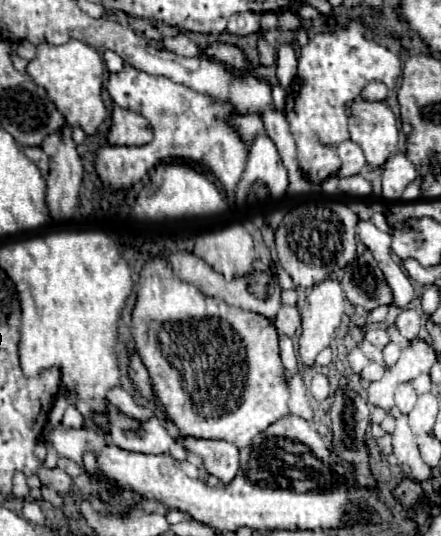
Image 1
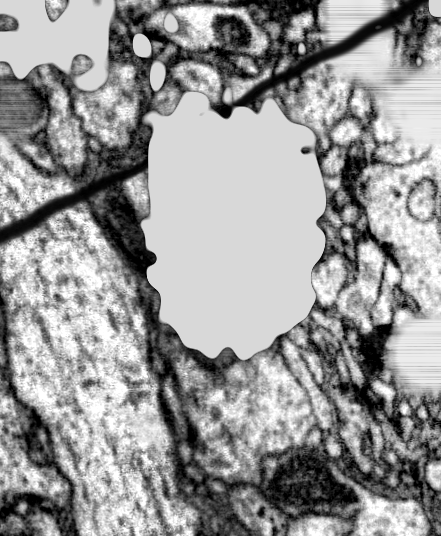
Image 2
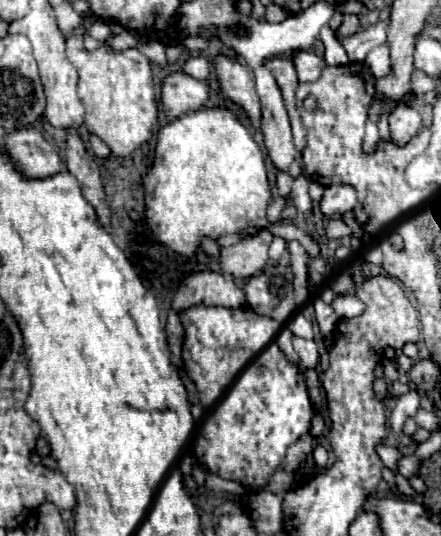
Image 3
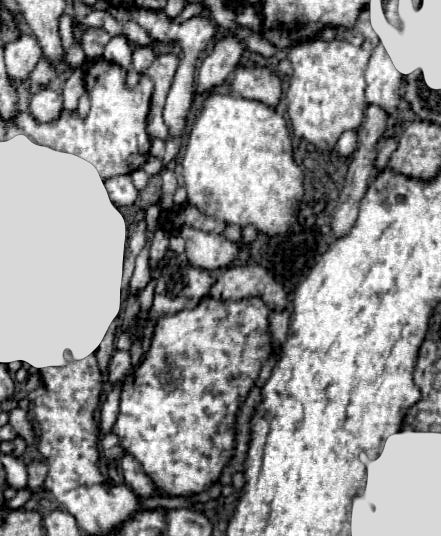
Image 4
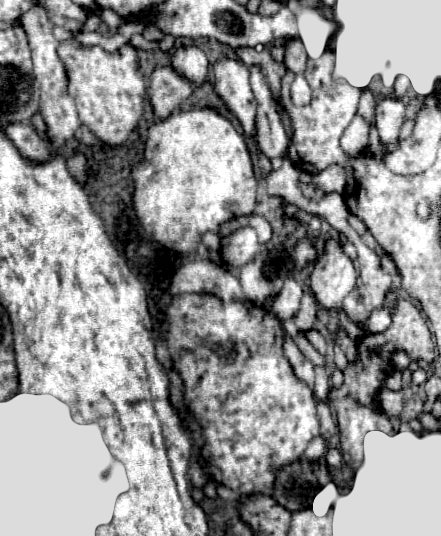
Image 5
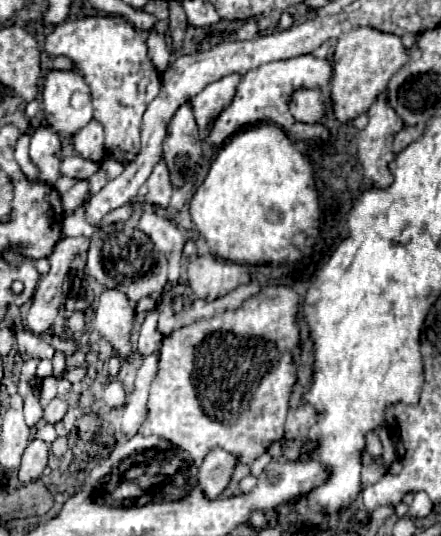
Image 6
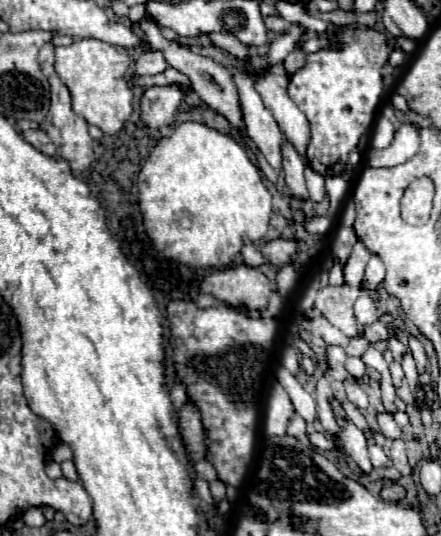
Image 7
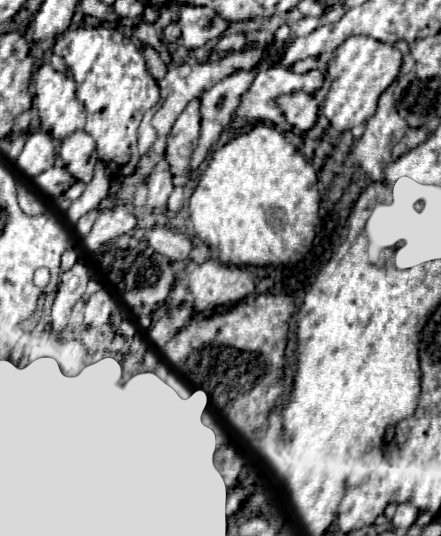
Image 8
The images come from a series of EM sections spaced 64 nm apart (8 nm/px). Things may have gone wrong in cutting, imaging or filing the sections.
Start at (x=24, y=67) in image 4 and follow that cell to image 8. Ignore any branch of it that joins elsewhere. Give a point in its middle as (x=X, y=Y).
(x=54, y=17)

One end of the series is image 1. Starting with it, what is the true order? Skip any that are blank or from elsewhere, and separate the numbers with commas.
1, 6, 8, 7, 2, 5, 3, 4

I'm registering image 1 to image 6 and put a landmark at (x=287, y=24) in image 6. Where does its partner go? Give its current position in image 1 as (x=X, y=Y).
(x=154, y=41)

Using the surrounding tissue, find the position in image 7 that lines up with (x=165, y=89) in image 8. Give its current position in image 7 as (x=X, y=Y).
(x=282, y=85)

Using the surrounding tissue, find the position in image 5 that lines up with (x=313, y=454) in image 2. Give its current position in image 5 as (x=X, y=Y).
(x=315, y=457)

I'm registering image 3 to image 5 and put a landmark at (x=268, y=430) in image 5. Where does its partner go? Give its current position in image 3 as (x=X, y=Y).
(x=256, y=419)

